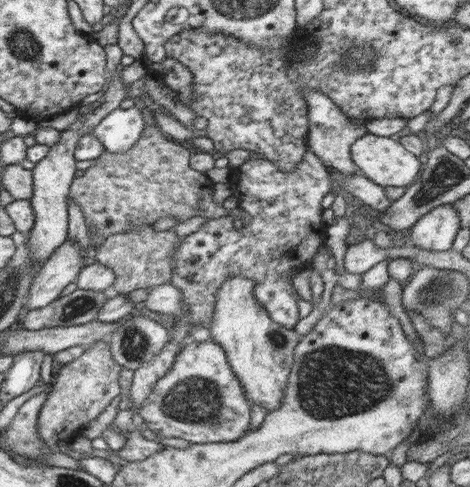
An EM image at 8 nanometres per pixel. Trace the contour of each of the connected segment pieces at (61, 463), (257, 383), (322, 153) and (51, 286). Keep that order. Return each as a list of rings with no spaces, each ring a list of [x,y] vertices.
[[[49,391],[40,392],[24,402],[16,412],[14,420],[7,426],[4,450],[12,450],[12,455],[19,460],[40,460],[44,458],[46,465],[84,470],[79,461],[56,449],[48,449],[48,445],[38,435],[38,414],[46,403]]]
[[[232,276],[222,284],[217,293],[213,320],[209,331],[212,340],[228,353],[229,364],[237,374],[250,404],[262,406],[267,413],[278,410],[283,404],[288,386],[288,374],[294,362],[294,349],[300,335],[274,322],[254,293],[256,282]]]
[[[304,88],[304,99],[308,105],[309,117],[309,150],[330,170],[341,173],[344,177],[352,177],[359,173],[358,166],[351,158],[351,147],[356,140],[369,134],[367,126],[353,124],[338,105],[326,94],[318,90]]]
[[[66,240],[40,267],[28,288],[26,308],[44,308],[60,298],[62,290],[80,277],[86,253],[72,240]]]

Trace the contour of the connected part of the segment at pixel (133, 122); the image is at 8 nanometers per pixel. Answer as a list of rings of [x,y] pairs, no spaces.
[[[138,108],[117,109],[106,116],[91,134],[103,145],[105,151],[123,154],[140,139],[145,124],[146,114]]]

